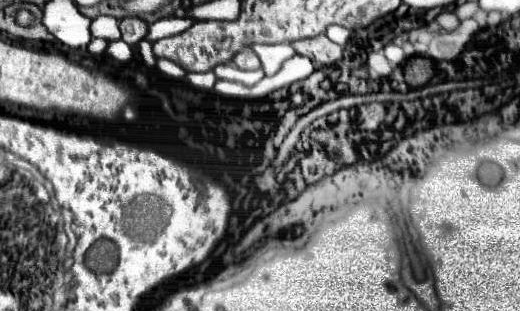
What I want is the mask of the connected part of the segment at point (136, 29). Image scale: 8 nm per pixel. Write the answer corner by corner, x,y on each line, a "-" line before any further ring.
123,18
119,30
121,30
121,38
129,46
133,46
147,34
147,22
143,22
141,18

